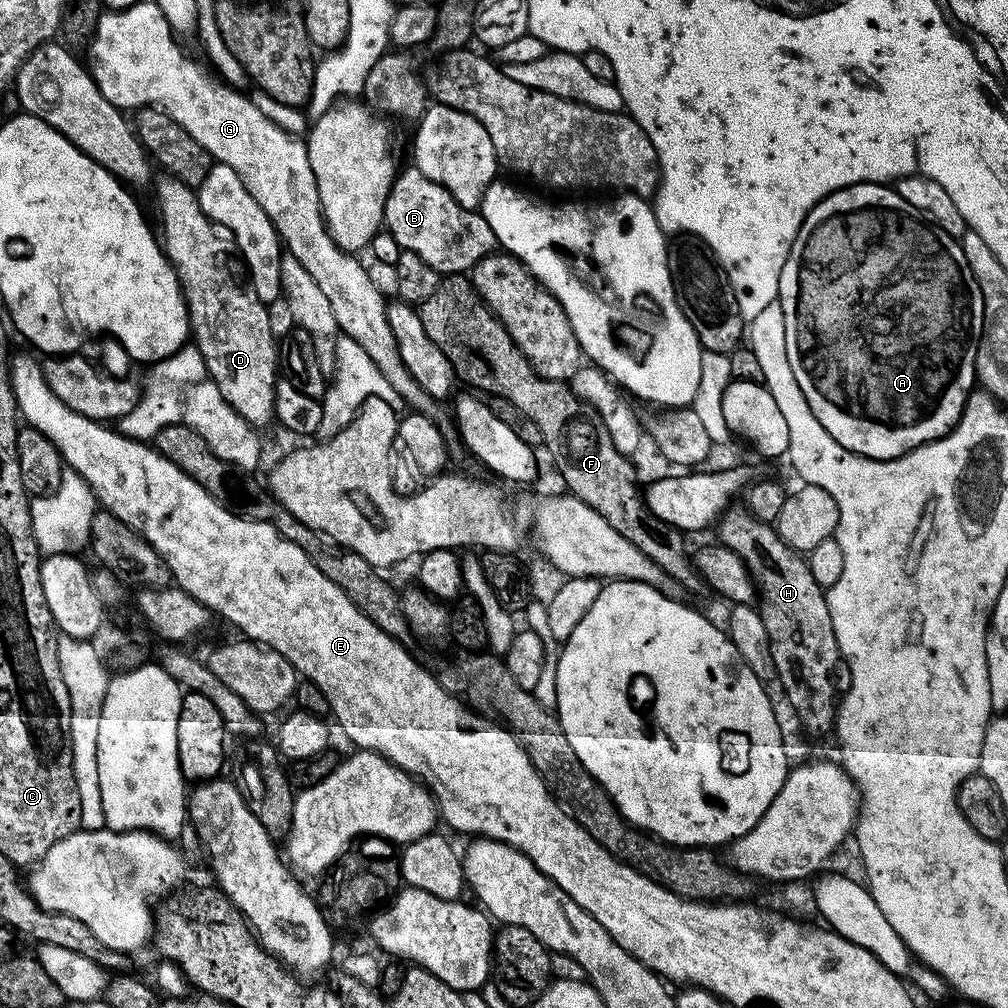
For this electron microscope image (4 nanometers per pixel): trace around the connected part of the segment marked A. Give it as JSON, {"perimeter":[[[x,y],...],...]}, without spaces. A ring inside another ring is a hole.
{"perimeter":[[[855,184],[855,185],[854,185],[854,186],[850,186],[850,187],[849,187],[849,188],[843,188],[843,189],[842,189],[842,190],[838,190],[838,191],[837,191],[837,192],[835,192],[835,193],[834,193],[834,194],[830,194],[830,195],[829,195],[829,196],[828,196],[828,197],[826,197],[826,198],[825,198],[825,200],[823,200],[823,201],[822,201],[822,202],[818,202],[818,203],[817,203],[817,204],[816,204],[816,205],[815,205],[815,207],[813,207],[813,208],[812,208],[812,210],[811,210],[811,212],[810,212],[810,214],[809,214],[809,215],[808,215],[808,217],[807,217],[807,218],[806,218],[806,219],[805,219],[805,220],[804,220],[804,224],[803,224],[803,226],[802,226],[802,227],[800,227],[800,233],[799,233],[799,234],[797,234],[797,235],[796,235],[796,241],[794,241],[794,243],[793,243],[793,244],[792,244],[792,252],[791,252],[791,253],[790,253],[790,254],[789,254],[789,255],[788,255],[788,258],[787,258],[787,260],[786,260],[786,266],[785,266],[785,267],[784,267],[784,279],[783,279],[783,283],[781,283],[781,286],[780,286],[780,296],[781,296],[781,297],[782,297],[782,303],[783,303],[783,305],[784,305],[784,306],[783,306],[783,308],[782,308],[782,314],[786,314],[786,322],[785,322],[785,323],[784,323],[784,325],[785,325],[785,326],[786,326],[786,356],[787,356],[787,358],[788,358],[788,361],[789,361],[789,362],[790,362],[790,367],[791,367],[791,368],[792,368],[792,369],[794,369],[794,378],[798,378],[798,386],[802,386],[802,394],[806,394],[806,402],[810,402],[810,410],[814,410],[814,418],[818,418],[818,422],[822,422],[822,426],[823,426],[823,427],[824,427],[824,429],[825,429],[825,430],[826,430],[826,431],[827,431],[827,432],[828,432],[828,433],[829,433],[829,434],[830,434],[830,438],[834,438],[834,439],[835,439],[835,440],[837,440],[837,442],[839,442],[839,444],[840,444],[840,445],[841,445],[841,446],[842,446],[842,447],[843,447],[843,448],[845,448],[845,449],[846,449],[846,450],[850,450],[850,451],[851,451],[851,452],[857,452],[857,453],[858,453],[858,454],[859,454],[859,456],[865,456],[865,457],[866,457],[866,458],[870,458],[870,459],[871,459],[871,460],[896,460],[896,459],[898,459],[898,458],[899,458],[899,456],[905,456],[905,455],[906,455],[906,453],[907,453],[907,452],[912,452],[912,451],[914,451],[914,449],[916,449],[916,448],[919,448],[919,447],[920,447],[920,446],[921,446],[921,445],[923,445],[923,444],[926,444],[926,443],[928,443],[928,441],[930,441],[930,434],[932,434],[932,432],[934,432],[934,428],[938,428],[938,426],[940,426],[940,424],[944,424],[944,422],[946,422],[946,420],[944,420],[944,418],[942,418],[942,422],[930,422],[930,426],[920,426],[920,424],[928,424],[928,420],[932,420],[932,418],[933,418],[933,417],[936,417],[936,412],[940,412],[940,408],[944,408],[944,399],[947,399],[947,396],[948,396],[948,394],[949,394],[949,392],[954,392],[954,398],[952,398],[952,402],[954,402],[954,404],[946,404],[946,408],[944,408],[944,410],[942,410],[942,412],[957,412],[957,413],[958,413],[958,414],[959,414],[959,415],[962,415],[962,413],[960,413],[960,411],[958,411],[958,406],[964,406],[964,405],[965,405],[965,404],[966,404],[966,403],[967,403],[967,401],[968,401],[968,397],[969,397],[969,395],[970,395],[970,393],[971,393],[971,392],[972,392],[972,391],[973,391],[973,388],[974,388],[974,385],[972,385],[972,382],[973,382],[973,384],[974,384],[974,383],[975,383],[975,380],[976,380],[976,379],[977,379],[977,377],[976,377],[976,356],[977,356],[977,355],[978,355],[978,354],[979,354],[979,346],[980,346],[980,340],[981,340],[981,337],[982,337],[982,335],[984,335],[984,303],[983,303],[983,302],[982,302],[982,290],[978,290],[978,282],[974,282],[974,278],[973,278],[973,277],[972,277],[972,271],[971,271],[971,270],[970,270],[970,266],[969,266],[969,265],[968,265],[968,263],[967,263],[967,262],[966,262],[966,254],[965,254],[965,253],[964,253],[964,250],[963,250],[963,247],[962,247],[962,244],[961,244],[961,241],[960,241],[960,240],[959,240],[959,239],[957,239],[957,237],[954,237],[954,236],[951,236],[951,235],[950,235],[950,234],[946,234],[946,233],[945,233],[945,232],[944,232],[944,231],[942,231],[942,230],[941,230],[941,228],[938,228],[938,227],[936,227],[936,225],[935,225],[935,224],[933,224],[933,223],[931,223],[931,222],[929,222],[929,221],[928,221],[928,220],[927,220],[927,219],[925,219],[925,217],[923,217],[923,216],[921,216],[921,215],[920,215],[920,213],[919,213],[919,212],[917,212],[917,211],[916,211],[916,208],[915,208],[915,207],[914,207],[914,206],[910,206],[910,202],[906,202],[906,201],[905,201],[905,200],[903,200],[903,199],[902,199],[902,197],[900,197],[900,195],[899,195],[899,193],[897,193],[897,192],[896,192],[896,191],[895,191],[895,189],[892,189],[892,188],[891,188],[891,187],[888,187],[888,186],[883,186],[883,185],[880,185],[880,184]]]}

